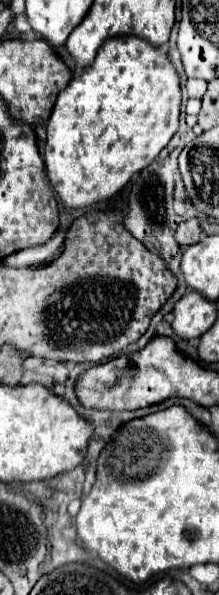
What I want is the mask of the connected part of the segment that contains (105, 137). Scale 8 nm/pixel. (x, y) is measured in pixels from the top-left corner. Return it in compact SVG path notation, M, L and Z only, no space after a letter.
M119 36L119 38L113 38L113 40L105 40L105 44L101 44L101 50L97 50L97 56L95 56L93 64L89 64L89 68L83 68L83 74L75 76L67 84L67 88L59 92L53 114L51 114L51 120L47 124L47 146L45 146L43 158L45 158L47 176L49 176L49 182L55 190L55 194L61 198L61 202L67 208L91 208L97 202L113 198L121 188L125 188L125 184L131 180L131 176L135 172L141 172L145 166L149 166L159 156L159 152L169 144L169 140L173 138L173 134L179 128L179 112L181 112L179 76L175 72L175 66L171 64L169 56L163 50L151 46L147 40L141 40L137 36Z

